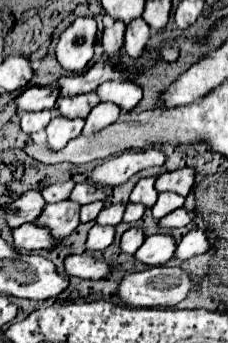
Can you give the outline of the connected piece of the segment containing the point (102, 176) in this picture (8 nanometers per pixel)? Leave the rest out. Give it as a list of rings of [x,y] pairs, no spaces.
[[[160,149],[146,151],[124,151],[116,157],[106,159],[92,171],[92,179],[98,187],[118,187],[126,183],[134,173],[166,163],[166,153]]]

